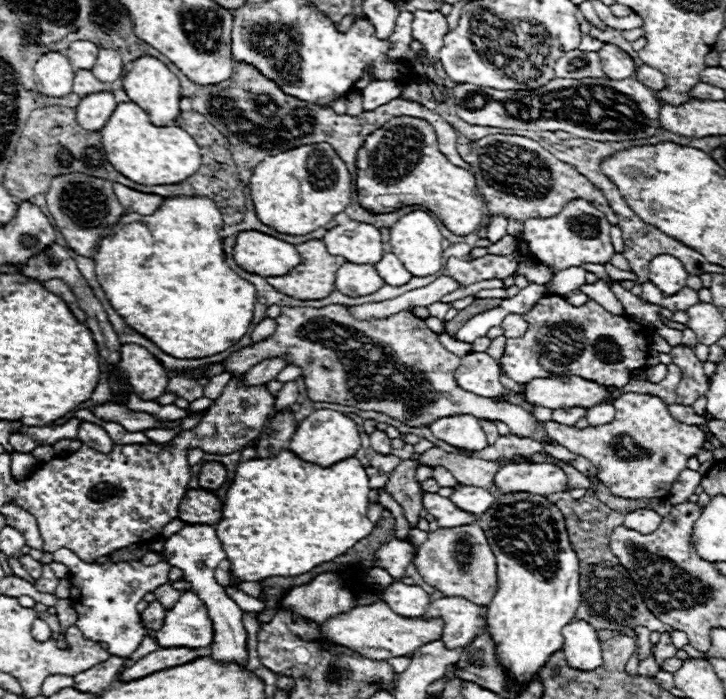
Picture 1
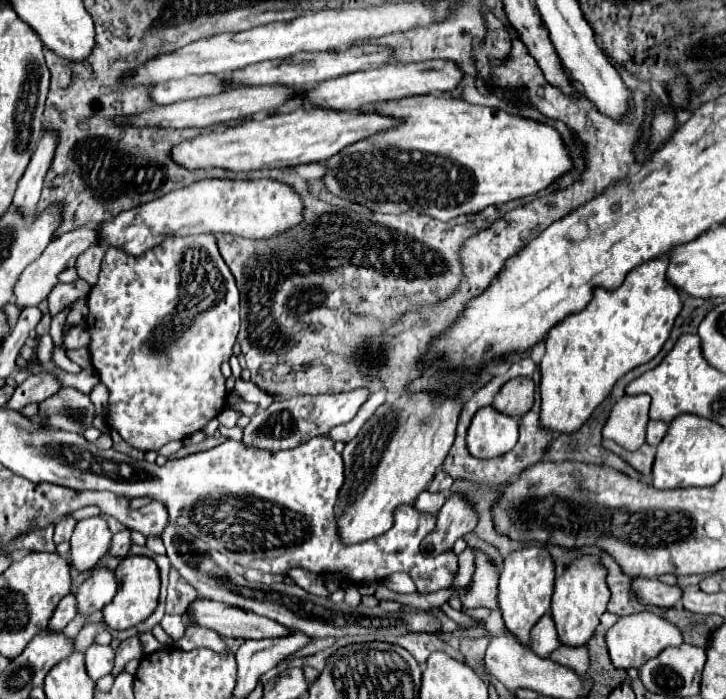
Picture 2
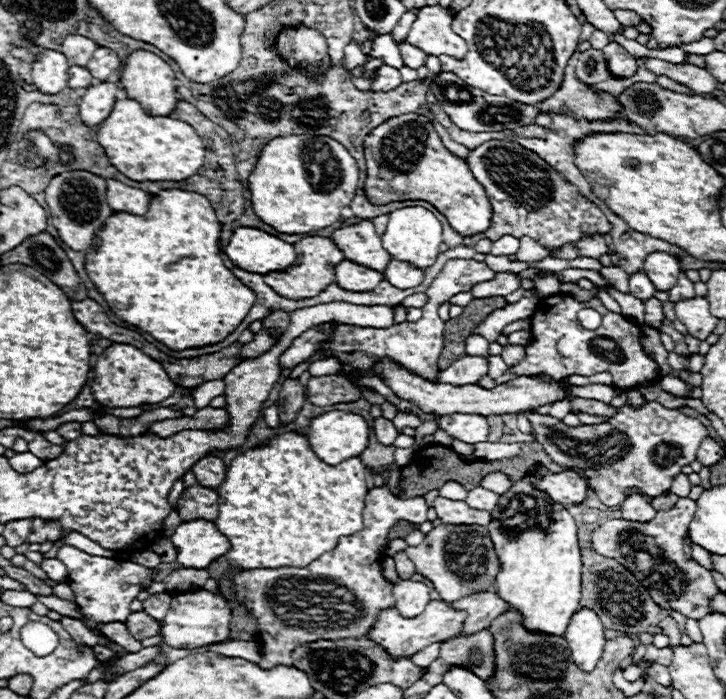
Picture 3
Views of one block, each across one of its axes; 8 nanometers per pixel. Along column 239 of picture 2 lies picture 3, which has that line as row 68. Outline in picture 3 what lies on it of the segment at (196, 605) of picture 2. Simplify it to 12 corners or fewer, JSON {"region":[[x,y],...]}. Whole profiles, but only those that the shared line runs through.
{"region":[[620,44],[602,50],[608,70],[616,78],[636,74],[636,58]]}

